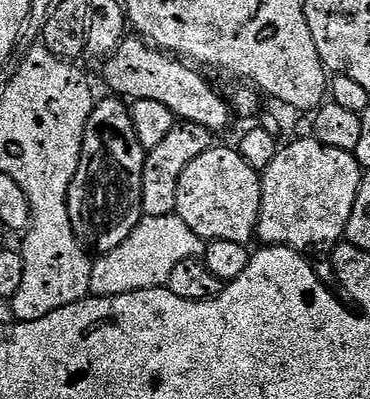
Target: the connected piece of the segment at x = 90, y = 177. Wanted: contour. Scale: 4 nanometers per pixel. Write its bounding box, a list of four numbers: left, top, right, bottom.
[68,100,146,254]

